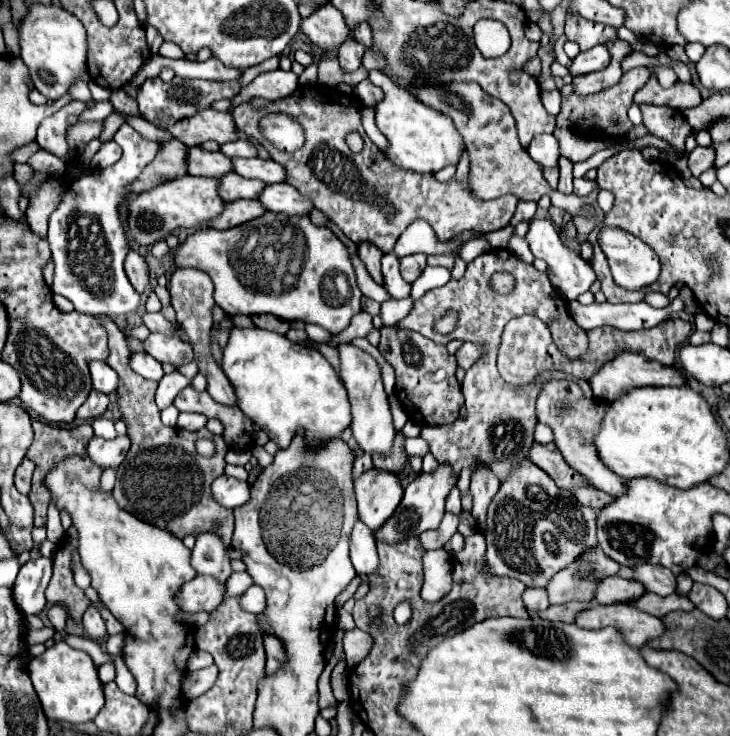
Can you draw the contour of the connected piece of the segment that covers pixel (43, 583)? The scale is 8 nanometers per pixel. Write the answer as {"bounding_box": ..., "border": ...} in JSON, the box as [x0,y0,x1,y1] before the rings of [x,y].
{"bounding_box":[12,557,52,615],"border":[[[34,557],[22,565],[18,579],[12,589],[14,603],[24,615],[36,615],[44,611],[46,599],[44,591],[52,577],[52,561],[46,557]]]}

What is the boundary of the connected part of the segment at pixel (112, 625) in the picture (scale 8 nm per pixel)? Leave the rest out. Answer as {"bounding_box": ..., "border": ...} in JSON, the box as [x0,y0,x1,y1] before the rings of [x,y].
{"bounding_box":[92,602,124,635],"border":[[[92,602],[92,605],[100,611],[109,635],[124,632],[124,626],[110,613],[102,602]]]}

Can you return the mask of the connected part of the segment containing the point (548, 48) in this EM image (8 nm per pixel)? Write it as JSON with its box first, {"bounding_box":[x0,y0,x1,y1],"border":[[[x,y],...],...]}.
{"bounding_box":[538,44,555,77],"border":[[[551,44],[540,47],[538,50],[538,56],[542,62],[542,77],[548,77],[550,75],[550,65],[552,65],[552,61],[555,61],[555,53],[553,51]]]}

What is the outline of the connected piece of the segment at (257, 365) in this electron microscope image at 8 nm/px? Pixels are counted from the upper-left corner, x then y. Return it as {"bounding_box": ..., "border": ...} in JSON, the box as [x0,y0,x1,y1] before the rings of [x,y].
{"bounding_box":[222,327,350,449],"border":[[[234,327],[224,349],[222,369],[236,389],[244,415],[250,417],[278,449],[288,447],[298,429],[304,429],[306,449],[320,449],[322,443],[340,437],[350,423],[346,389],[334,367],[320,351],[298,347],[284,335],[258,327]]]}

